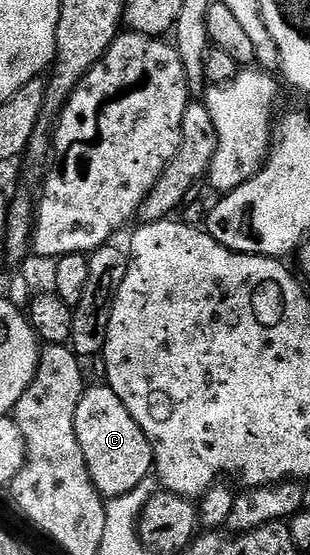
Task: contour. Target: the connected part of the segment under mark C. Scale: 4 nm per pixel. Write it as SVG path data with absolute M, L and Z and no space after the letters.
M88 387L84 391L81 402L77 402L75 429L81 454L85 454L85 466L89 466L89 478L93 478L93 486L103 497L129 494L129 490L152 475L155 455L149 438L145 438L141 426L133 422L133 414L125 410L125 402L111 388Z

